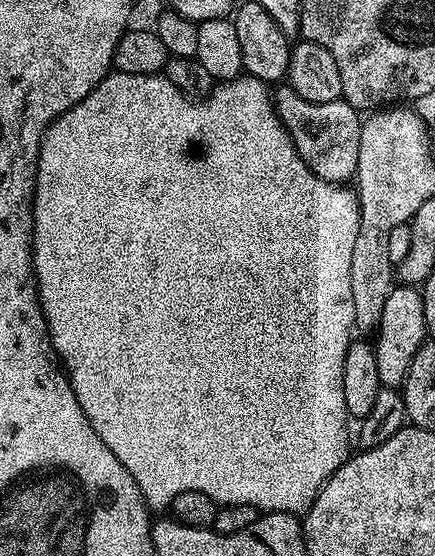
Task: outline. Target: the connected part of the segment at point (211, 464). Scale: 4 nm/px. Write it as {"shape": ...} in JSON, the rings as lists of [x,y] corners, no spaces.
{"shape":[[[110,72],[96,87],[75,107],[68,109],[49,124],[45,138],[41,141],[41,154],[37,157],[37,191],[33,207],[33,271],[37,275],[37,294],[41,296],[41,310],[49,324],[49,338],[53,340],[53,350],[65,370],[69,374],[69,382],[79,399],[79,407],[83,407],[83,415],[91,419],[91,427],[95,427],[95,435],[111,447],[115,459],[131,471],[131,479],[139,487],[146,505],[154,510],[172,506],[175,495],[183,495],[183,491],[203,491],[203,495],[211,495],[218,506],[253,505],[265,513],[292,513],[304,515],[309,512],[311,503],[319,495],[321,488],[331,479],[331,475],[344,461],[351,456],[349,449],[350,415],[343,403],[343,359],[347,355],[347,347],[355,333],[355,308],[351,299],[351,254],[354,253],[355,239],[358,238],[360,223],[360,203],[356,192],[348,184],[330,181],[315,175],[311,166],[299,155],[289,133],[273,110],[271,89],[266,82],[248,75],[242,75],[233,81],[218,84],[212,96],[198,103],[189,100],[164,75],[131,75],[130,73]]]}

